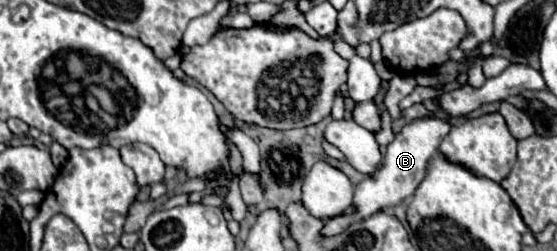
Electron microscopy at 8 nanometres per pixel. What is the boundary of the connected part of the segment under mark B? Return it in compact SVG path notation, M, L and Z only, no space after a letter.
M427 117L427 119L415 119L409 125L405 125L401 129L401 133L395 135L395 141L391 145L387 145L385 149L385 157L383 157L383 167L381 171L371 179L365 177L361 183L357 183L355 187L355 197L353 197L353 205L357 207L357 213L353 217L335 217L331 219L325 227L323 227L323 235L337 235L341 233L349 223L369 217L381 209L391 209L395 205L399 205L403 199L411 197L417 189L417 185L425 179L427 173L427 165L429 159L435 157L439 143L443 141L443 137L449 133L449 123L439 119L439 117Z

